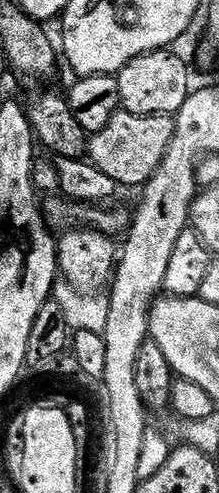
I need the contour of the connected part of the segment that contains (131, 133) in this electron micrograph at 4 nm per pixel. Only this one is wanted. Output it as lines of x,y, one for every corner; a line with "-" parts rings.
115,111
104,129
96,130
88,138
88,156
93,156
96,171
109,175
118,186
144,186
156,174
172,141
174,118
169,115
140,117

